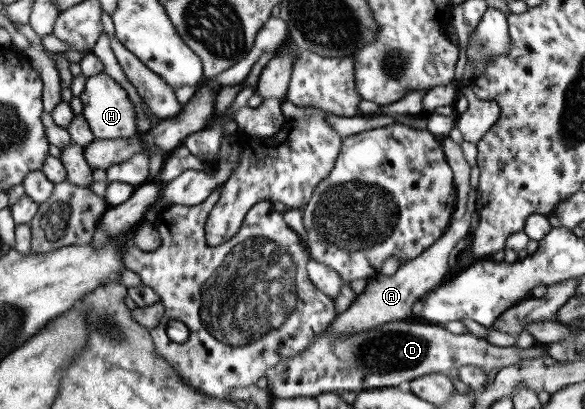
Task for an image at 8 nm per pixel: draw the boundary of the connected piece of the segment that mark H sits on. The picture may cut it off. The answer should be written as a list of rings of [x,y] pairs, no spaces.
[[[100,72],[99,74],[87,77],[82,92],[78,99],[82,104],[81,115],[88,125],[91,135],[96,139],[129,139],[138,135],[137,116],[134,110],[132,99],[116,83],[112,77]]]

